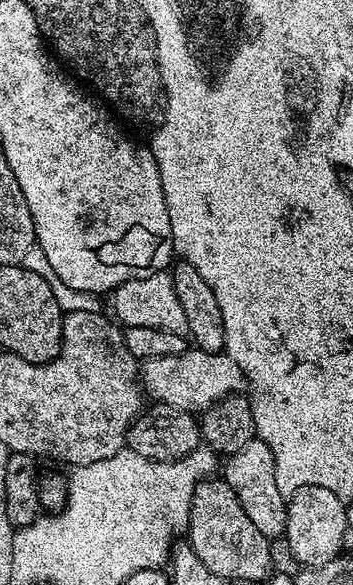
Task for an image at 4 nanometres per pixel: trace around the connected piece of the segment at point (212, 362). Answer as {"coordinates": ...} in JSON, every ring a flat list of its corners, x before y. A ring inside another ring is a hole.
{"coordinates":[[188,349,173,357,145,359,141,363,141,386,152,400,182,411,202,413,230,395,240,394,245,387,245,376,237,361,225,353,205,353]]}

